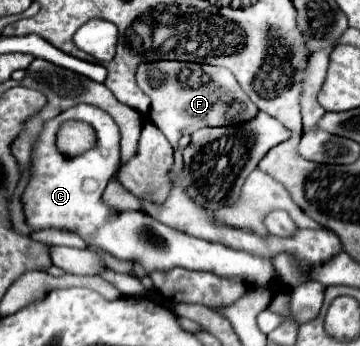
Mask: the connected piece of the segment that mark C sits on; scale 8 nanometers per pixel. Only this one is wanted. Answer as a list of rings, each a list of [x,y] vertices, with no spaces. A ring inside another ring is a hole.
[[[76,105],[76,107],[70,107],[68,111],[60,113],[58,117],[46,121],[46,125],[42,127],[36,143],[32,145],[32,161],[30,161],[32,179],[28,181],[28,187],[26,187],[24,197],[22,197],[22,211],[24,211],[24,217],[26,217],[26,225],[32,231],[62,229],[62,231],[78,233],[86,241],[88,247],[92,247],[96,251],[102,251],[102,253],[110,253],[112,257],[116,257],[120,261],[136,263],[146,271],[146,275],[150,275],[152,271],[170,271],[174,267],[192,267],[192,269],[200,269],[200,271],[212,271],[212,273],[218,273],[222,277],[232,275],[232,277],[248,279],[250,285],[254,283],[258,287],[264,287],[264,275],[268,271],[274,271],[274,267],[266,259],[262,259],[262,257],[258,259],[254,255],[248,255],[244,251],[236,251],[236,249],[230,249],[230,247],[224,247],[224,245],[212,245],[212,243],[208,243],[204,239],[196,239],[192,235],[176,231],[172,227],[166,227],[160,221],[156,221],[156,219],[152,219],[148,215],[142,215],[138,211],[116,211],[110,205],[106,205],[104,199],[102,199],[102,193],[104,193],[108,181],[118,171],[118,167],[120,167],[120,133],[118,133],[118,127],[116,127],[114,119],[108,113],[104,113],[102,109],[98,109],[94,105]],[[68,119],[86,121],[94,129],[98,129],[98,145],[94,149],[82,153],[80,157],[72,157],[72,159],[62,157],[58,153],[56,145],[54,145],[58,127]]]

